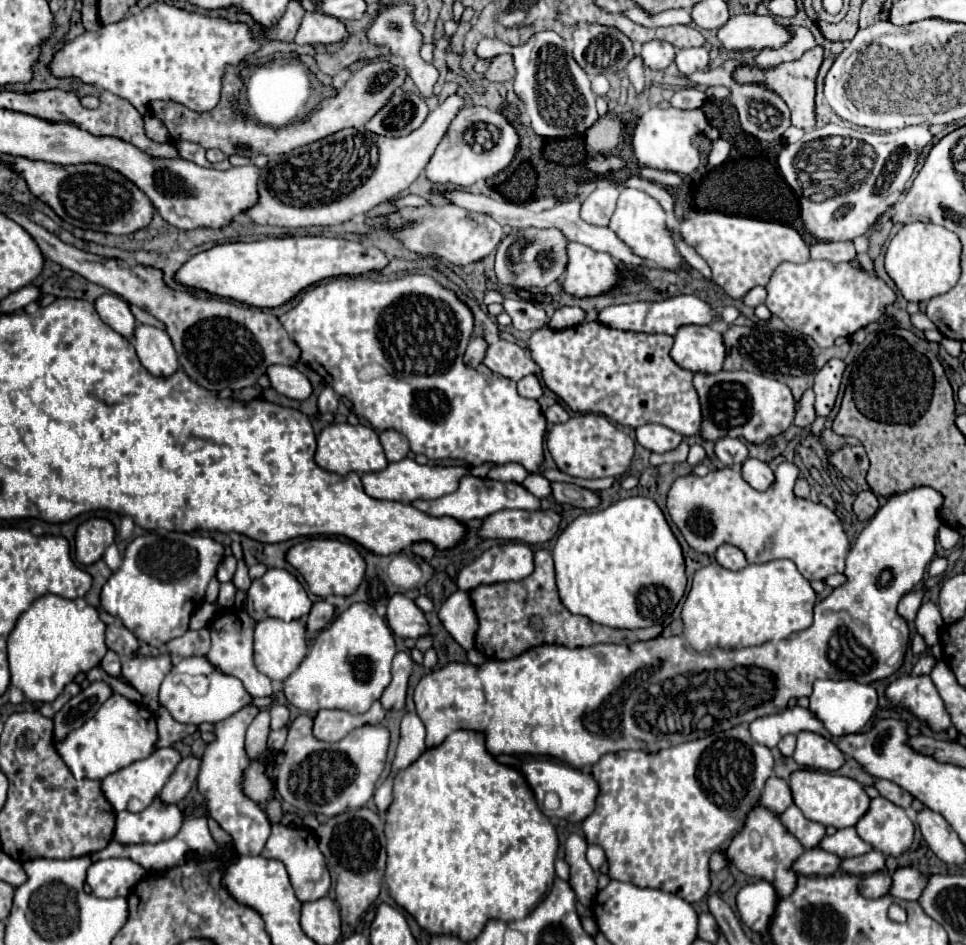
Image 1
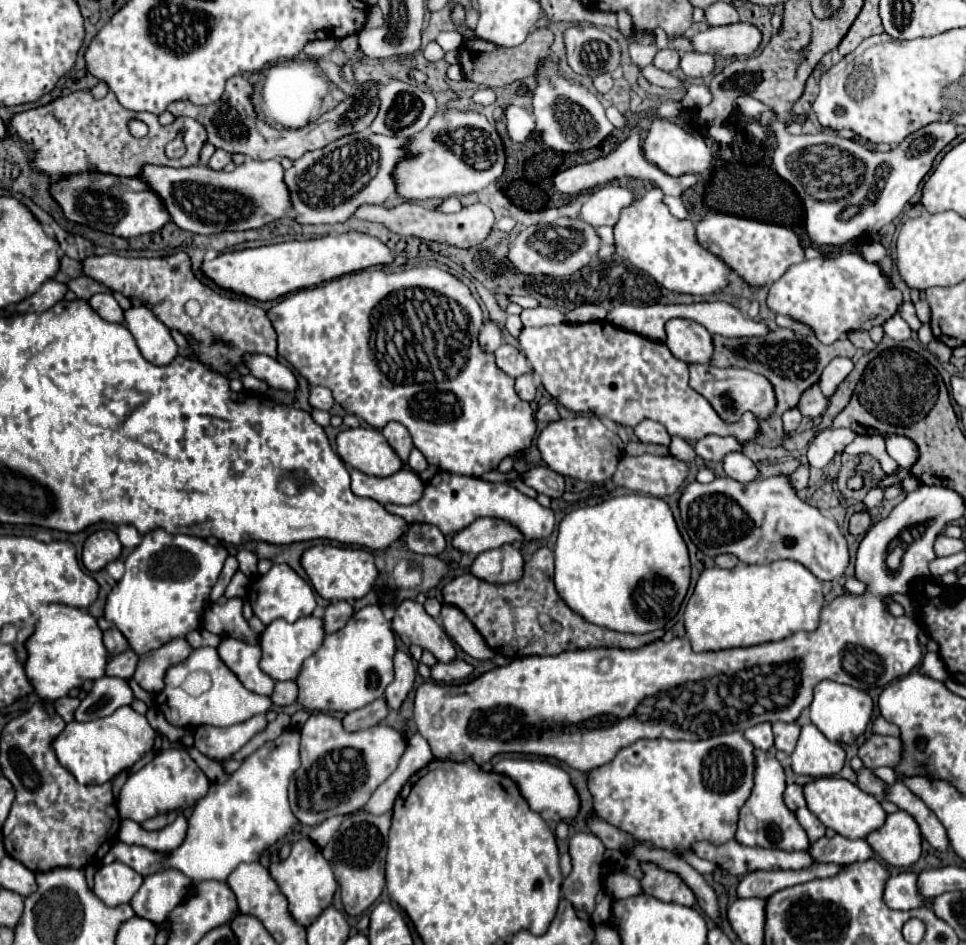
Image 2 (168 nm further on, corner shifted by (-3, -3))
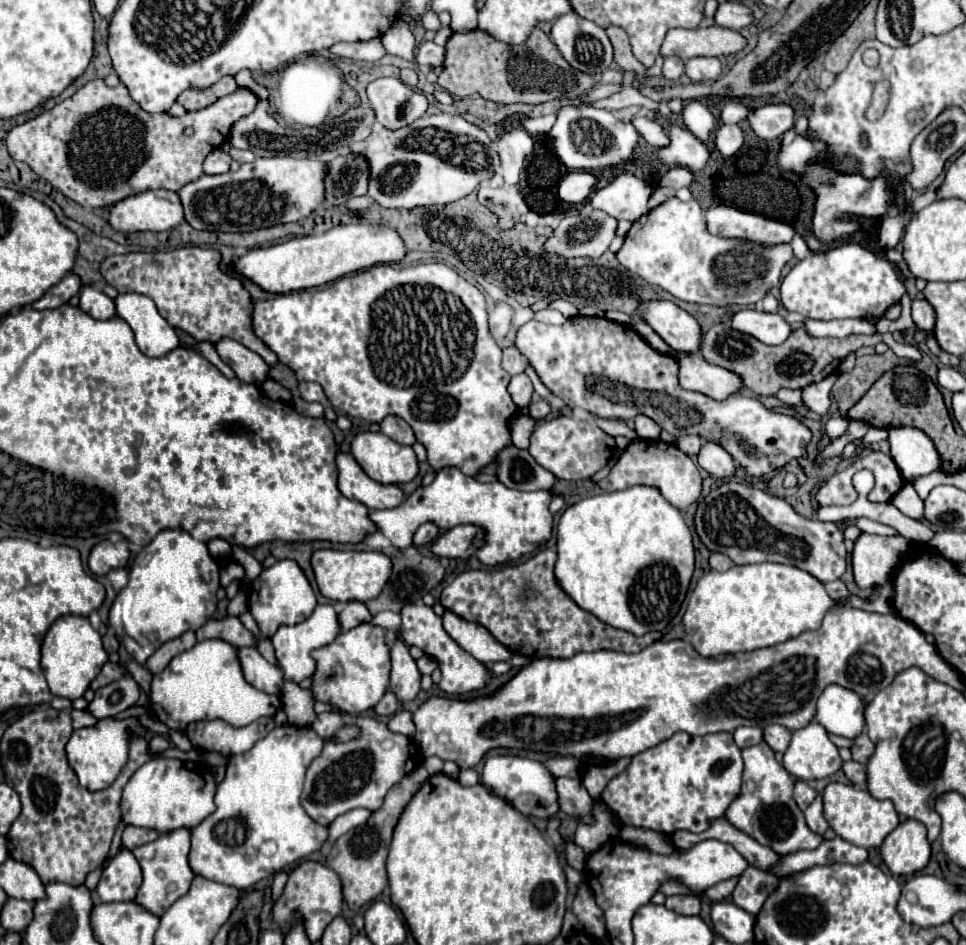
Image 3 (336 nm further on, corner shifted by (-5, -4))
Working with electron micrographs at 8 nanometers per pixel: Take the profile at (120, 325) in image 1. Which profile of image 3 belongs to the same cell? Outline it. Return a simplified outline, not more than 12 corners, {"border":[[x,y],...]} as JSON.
{"border":[[92,286],[80,290],[80,310],[96,320],[116,314],[114,302]]}

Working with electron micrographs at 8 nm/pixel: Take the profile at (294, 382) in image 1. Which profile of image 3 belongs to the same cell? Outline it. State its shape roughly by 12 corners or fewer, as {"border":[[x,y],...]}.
{"border":[[230,338],[214,344],[242,382],[264,382],[266,362]]}

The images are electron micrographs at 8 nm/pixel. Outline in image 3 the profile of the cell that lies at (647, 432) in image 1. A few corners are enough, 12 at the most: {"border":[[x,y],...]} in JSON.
{"border":[[644,414],[636,416],[638,438],[660,438],[660,426]]}

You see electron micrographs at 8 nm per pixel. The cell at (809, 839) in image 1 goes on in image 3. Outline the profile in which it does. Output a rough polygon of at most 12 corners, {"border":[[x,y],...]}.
{"border":[[822,796],[804,810],[808,828],[824,834],[828,822],[822,812]]}

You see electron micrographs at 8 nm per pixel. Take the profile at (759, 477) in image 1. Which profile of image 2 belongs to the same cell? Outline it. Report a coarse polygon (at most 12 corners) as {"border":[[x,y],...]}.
{"border":[[744,453],[726,455],[724,471],[740,483],[760,477]]}

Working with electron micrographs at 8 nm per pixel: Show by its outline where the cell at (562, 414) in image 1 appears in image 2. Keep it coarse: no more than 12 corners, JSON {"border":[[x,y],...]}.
{"border":[[546,403],[536,411],[538,421],[552,423],[562,417],[554,403]]}

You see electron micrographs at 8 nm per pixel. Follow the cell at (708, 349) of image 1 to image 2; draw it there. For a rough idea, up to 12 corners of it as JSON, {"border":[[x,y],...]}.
{"border":[[690,319],[666,323],[666,345],[684,363],[708,363],[712,335]]}

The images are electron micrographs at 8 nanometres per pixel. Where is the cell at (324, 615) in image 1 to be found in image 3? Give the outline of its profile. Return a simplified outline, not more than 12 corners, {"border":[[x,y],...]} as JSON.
{"border":[[348,602],[338,614],[342,630],[370,622],[364,602]]}

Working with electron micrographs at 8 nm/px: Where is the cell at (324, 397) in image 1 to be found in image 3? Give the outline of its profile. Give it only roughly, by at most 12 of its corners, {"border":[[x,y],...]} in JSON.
{"border":[[298,382],[298,394],[306,402],[324,400],[322,386]]}

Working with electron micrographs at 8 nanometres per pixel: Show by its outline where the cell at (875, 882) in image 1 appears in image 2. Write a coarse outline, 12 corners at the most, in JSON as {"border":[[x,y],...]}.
{"border":[[916,873],[886,881],[884,903],[908,911],[930,901],[916,891]]}

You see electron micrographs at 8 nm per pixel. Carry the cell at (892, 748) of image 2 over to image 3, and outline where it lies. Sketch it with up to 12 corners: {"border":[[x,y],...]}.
{"border":[[866,732],[854,738],[850,746],[852,760],[866,764],[874,744]]}

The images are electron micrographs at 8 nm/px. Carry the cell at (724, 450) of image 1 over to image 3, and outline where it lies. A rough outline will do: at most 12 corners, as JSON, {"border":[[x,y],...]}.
{"border":[[678,436],[674,444],[688,456],[702,446],[700,436]]}

